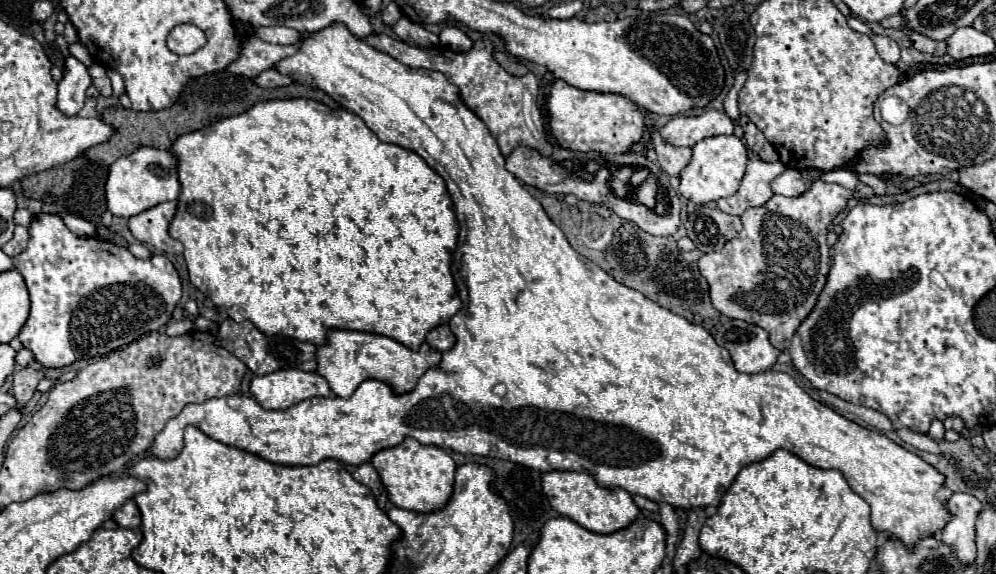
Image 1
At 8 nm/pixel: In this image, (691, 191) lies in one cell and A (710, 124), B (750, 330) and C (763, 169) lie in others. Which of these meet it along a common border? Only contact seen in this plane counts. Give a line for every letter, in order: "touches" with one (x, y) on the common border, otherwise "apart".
A: touches (713, 137)
B: apart
C: touches (738, 187)

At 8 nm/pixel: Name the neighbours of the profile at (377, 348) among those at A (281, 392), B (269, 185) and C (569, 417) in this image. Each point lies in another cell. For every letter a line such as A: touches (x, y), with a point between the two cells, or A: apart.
A: touches (326, 380)
B: touches (370, 332)
C: touches (390, 384)

